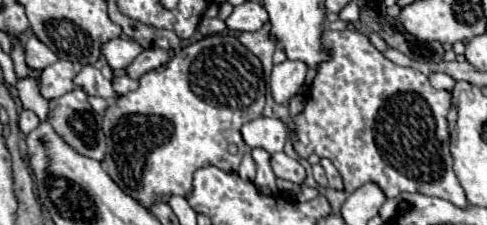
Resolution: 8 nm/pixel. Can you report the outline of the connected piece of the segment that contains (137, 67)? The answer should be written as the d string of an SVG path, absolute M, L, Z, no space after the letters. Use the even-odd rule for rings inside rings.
M152 48L152 50L144 50L130 66L128 66L128 74L132 78L140 78L142 74L156 70L158 66L166 64L170 60L170 54L162 48Z

